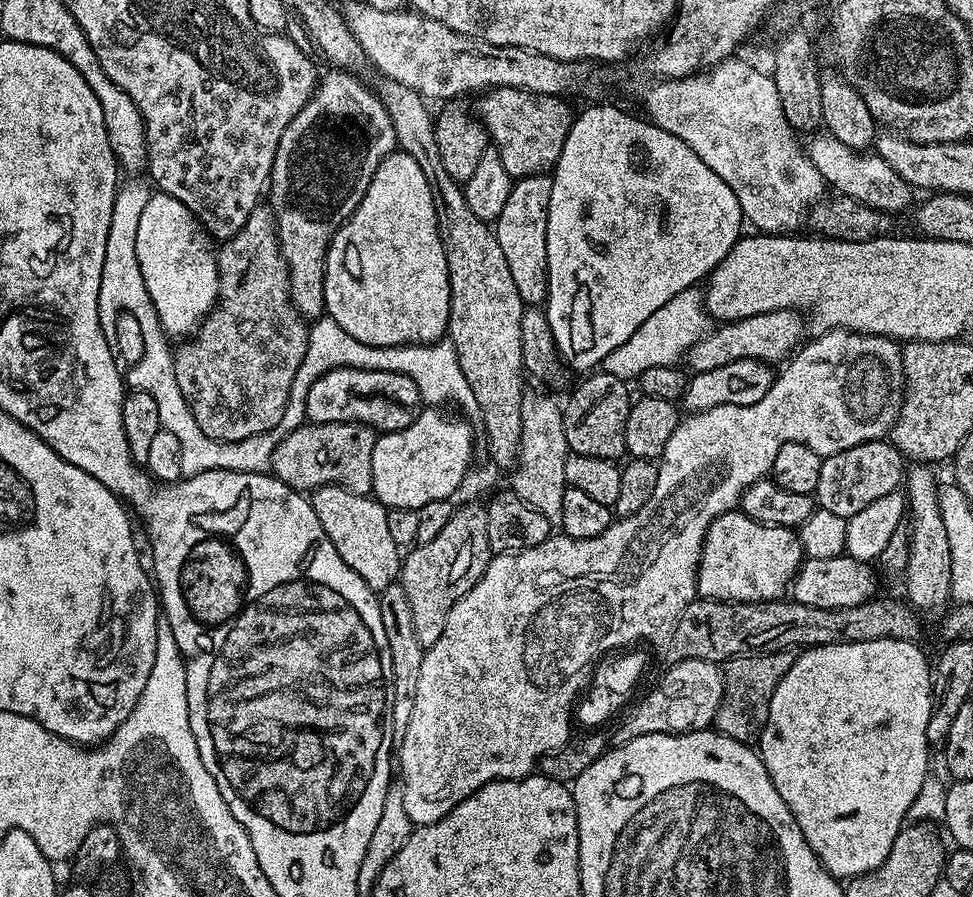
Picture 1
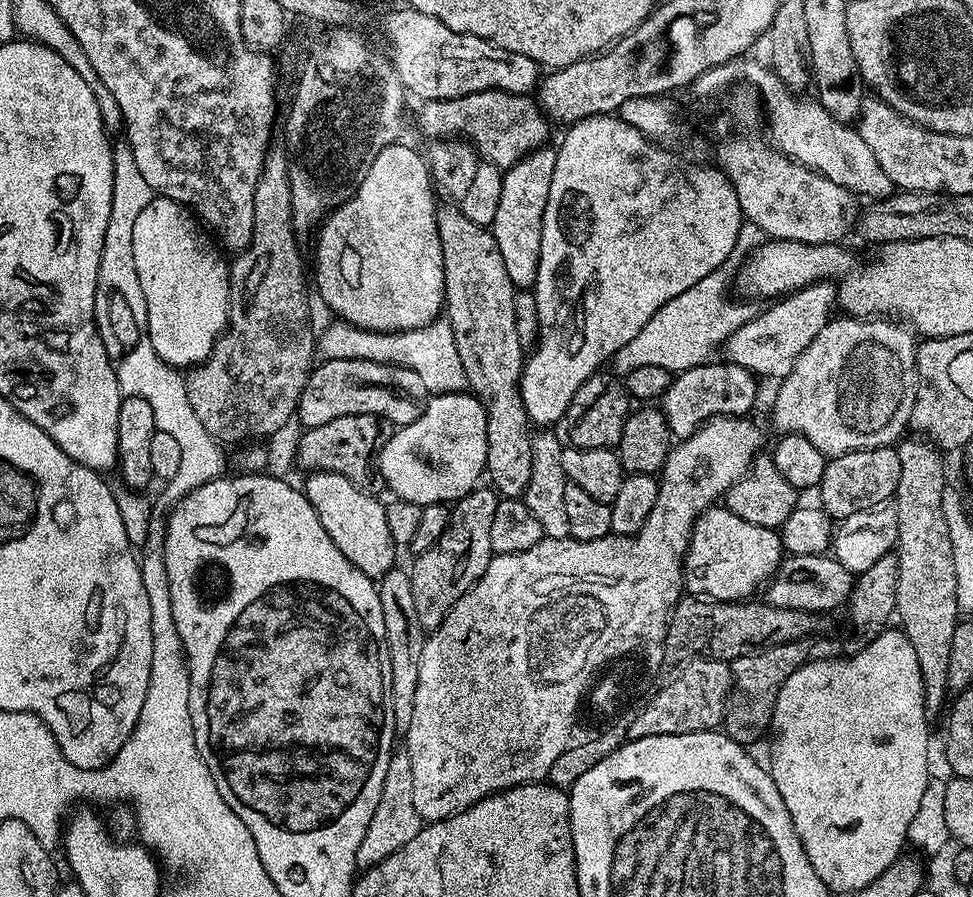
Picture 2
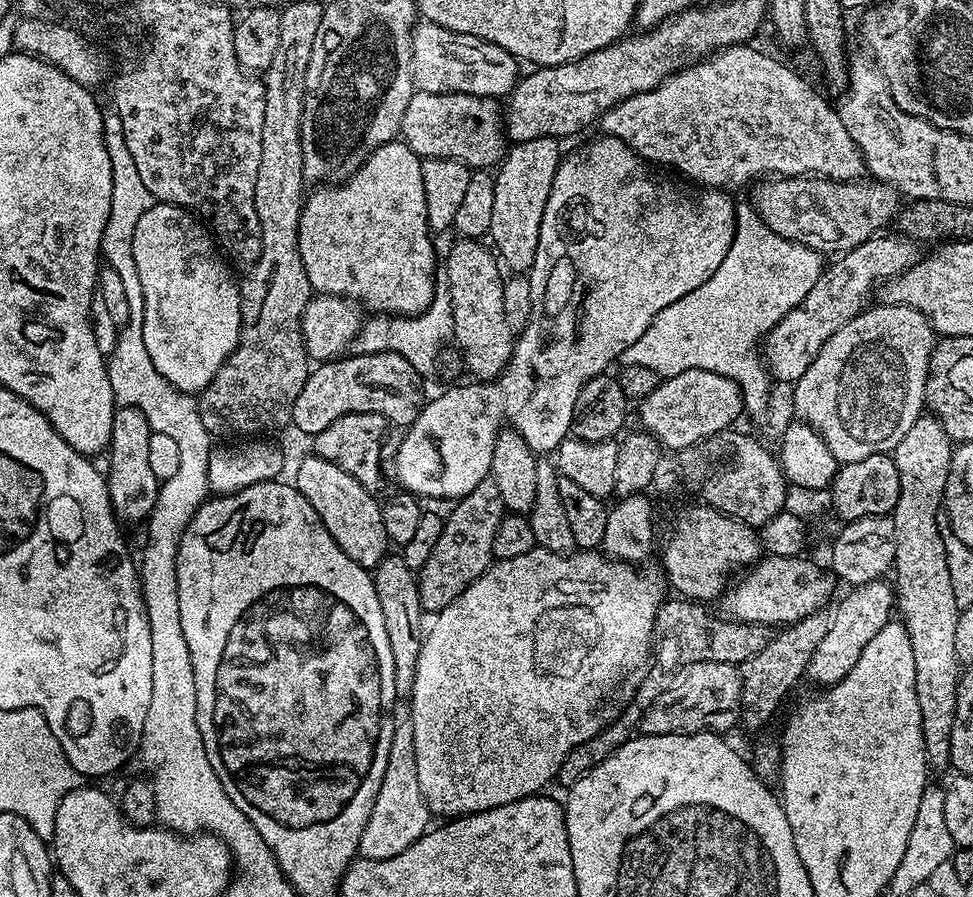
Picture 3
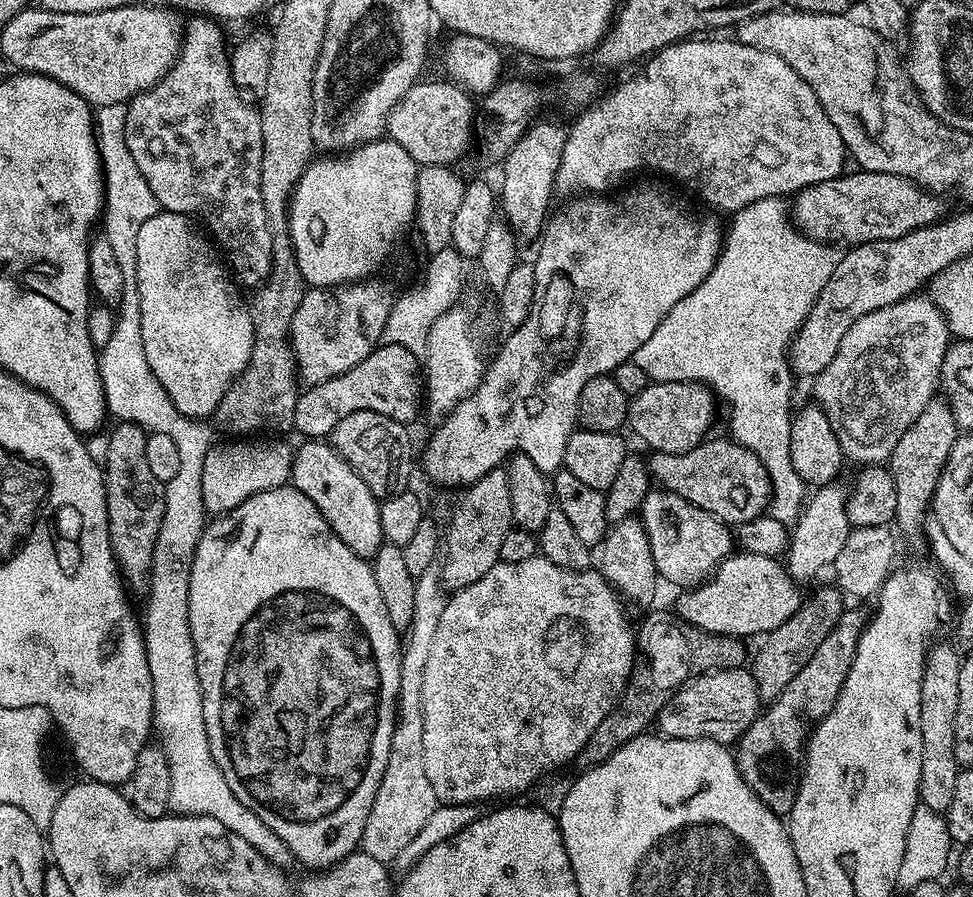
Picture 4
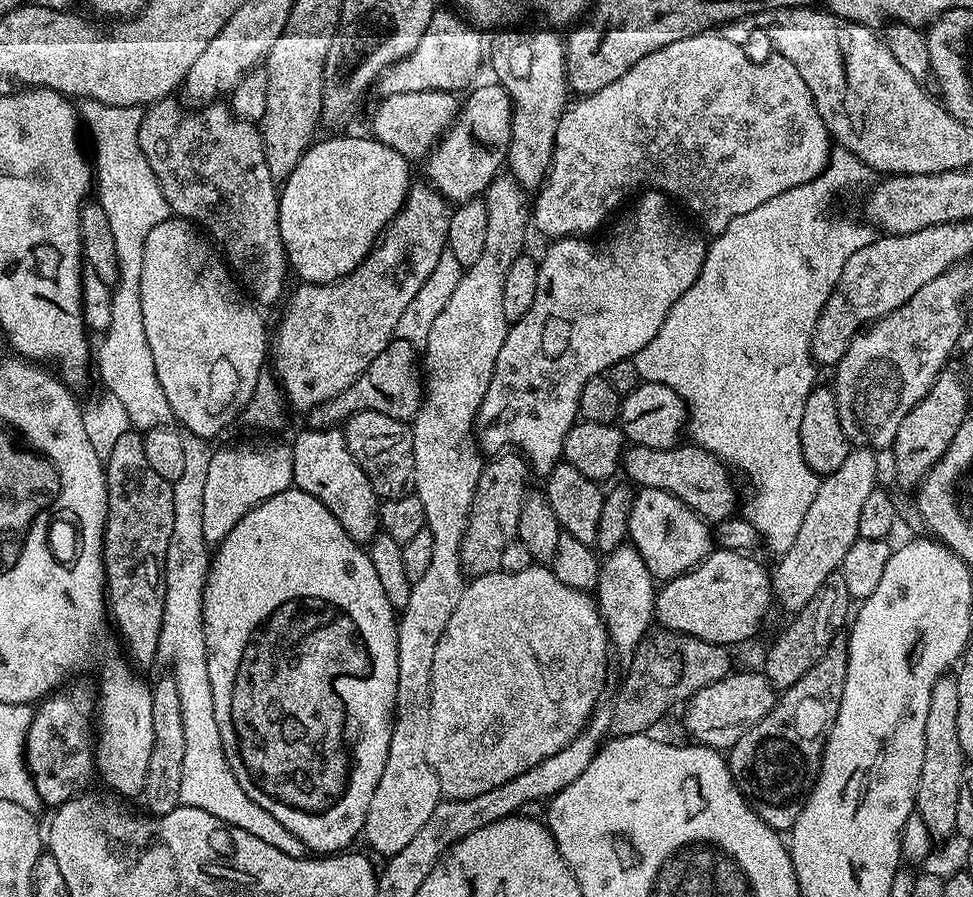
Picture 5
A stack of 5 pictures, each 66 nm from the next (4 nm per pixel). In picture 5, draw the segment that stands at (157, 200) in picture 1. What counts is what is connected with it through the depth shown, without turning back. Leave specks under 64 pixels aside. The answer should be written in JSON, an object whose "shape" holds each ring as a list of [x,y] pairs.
{"shape":[[[183,218],[158,222],[158,226],[146,234],[140,293],[146,342],[150,342],[154,370],[158,370],[158,382],[162,382],[175,423],[185,433],[211,441],[212,436],[226,431],[235,420],[241,419],[244,407],[250,402],[258,378],[262,375],[263,368],[260,367],[264,364],[264,351],[270,348],[270,332],[264,329],[261,309],[241,291],[227,263],[201,235],[197,225]]]}

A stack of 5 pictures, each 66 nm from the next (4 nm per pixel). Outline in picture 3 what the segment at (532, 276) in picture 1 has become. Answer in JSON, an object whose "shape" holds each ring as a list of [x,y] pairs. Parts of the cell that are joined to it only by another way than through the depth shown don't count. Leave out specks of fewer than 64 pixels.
{"shape":[[[539,136],[513,143],[494,172],[494,211],[490,217],[491,247],[512,274],[526,274],[538,254],[538,234],[542,214],[554,186],[554,174],[562,159],[561,141],[554,136]]]}

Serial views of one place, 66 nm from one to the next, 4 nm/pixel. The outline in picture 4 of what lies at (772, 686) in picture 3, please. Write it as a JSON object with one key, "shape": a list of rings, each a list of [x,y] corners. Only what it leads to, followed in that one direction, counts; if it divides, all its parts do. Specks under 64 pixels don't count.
{"shape":[[[831,587],[818,589],[809,604],[808,601],[801,603],[800,609],[790,618],[786,618],[786,622],[782,622],[782,626],[778,626],[778,630],[767,633],[766,639],[763,641],[765,644],[756,652],[756,661],[750,664],[750,671],[756,680],[761,701],[776,700],[778,694],[782,694],[782,690],[786,690],[786,686],[790,686],[794,674],[798,674],[798,670],[802,670],[802,666],[806,666],[806,662],[810,662],[810,658],[814,655],[814,650],[818,650],[822,638],[826,638],[826,634],[830,634],[830,630],[834,630],[834,622],[838,622],[838,618],[846,610],[846,604],[844,604],[846,596],[839,587]]]}

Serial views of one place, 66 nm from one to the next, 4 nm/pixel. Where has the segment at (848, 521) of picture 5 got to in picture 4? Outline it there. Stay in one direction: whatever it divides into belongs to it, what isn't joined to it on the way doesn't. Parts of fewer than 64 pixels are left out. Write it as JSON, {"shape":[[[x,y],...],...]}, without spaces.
{"shape":[[[833,482],[817,487],[806,503],[790,532],[786,549],[786,567],[797,581],[812,580],[823,568],[831,569],[838,558],[838,550],[846,544],[850,531],[848,522],[848,492]]]}

